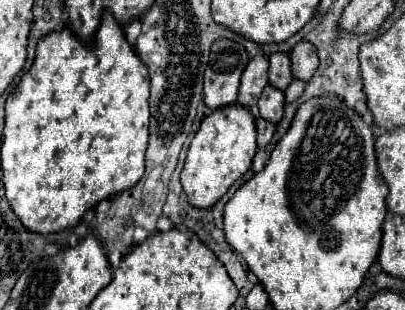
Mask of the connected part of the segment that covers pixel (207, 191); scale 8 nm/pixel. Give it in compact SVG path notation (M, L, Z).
M238 104L224 106L206 116L190 142L188 156L184 162L184 170L180 174L180 182L188 202L194 208L212 208L228 188L242 178L256 154L256 120L250 110L244 110Z

